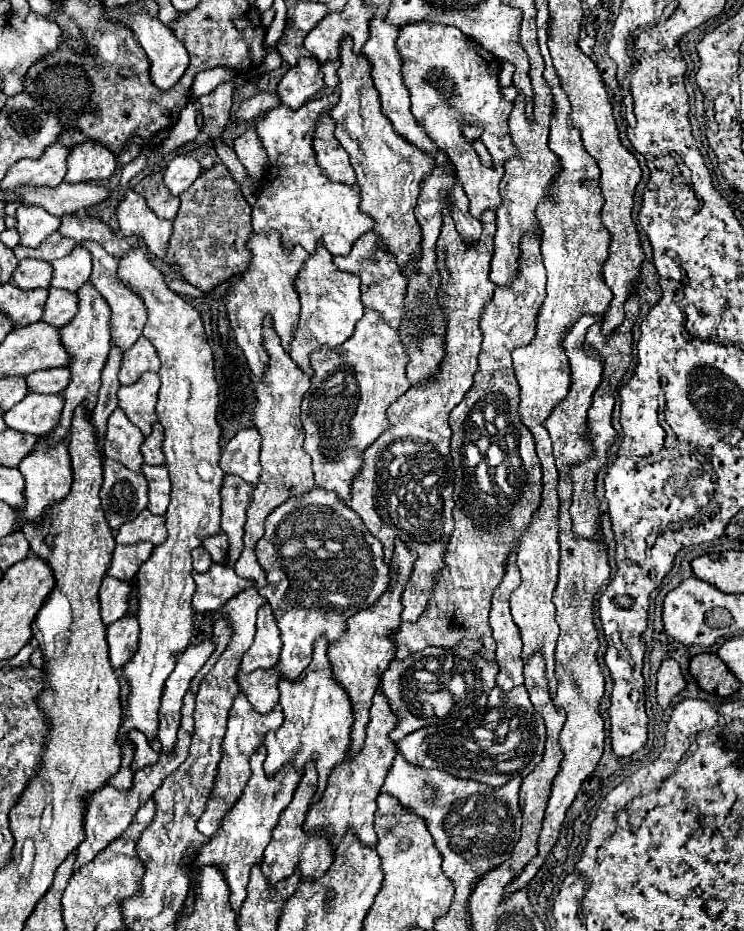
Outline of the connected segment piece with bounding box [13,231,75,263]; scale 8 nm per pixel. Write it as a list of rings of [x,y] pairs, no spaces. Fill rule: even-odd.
[[[59,231],[51,233],[37,249],[29,249],[29,247],[21,247],[17,245],[13,249],[15,257],[21,261],[21,259],[27,259],[27,257],[33,257],[33,259],[41,259],[41,261],[47,261],[51,263],[53,259],[59,259],[59,257],[65,257],[73,251],[75,247],[75,241],[73,239],[65,239]]]

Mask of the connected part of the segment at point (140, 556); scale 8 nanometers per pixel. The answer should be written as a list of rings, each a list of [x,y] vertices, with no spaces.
[[[135,543],[135,545],[117,545],[113,551],[113,559],[111,559],[111,567],[109,567],[109,575],[123,579],[123,581],[131,581],[135,577],[135,573],[139,571],[141,563],[145,563],[149,559],[153,551],[153,543]]]

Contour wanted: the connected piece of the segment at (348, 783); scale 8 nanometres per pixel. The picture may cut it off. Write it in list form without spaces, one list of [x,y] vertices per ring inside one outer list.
[[[377,691],[373,695],[373,705],[371,705],[369,717],[371,719],[367,723],[367,739],[365,739],[363,749],[353,759],[345,757],[345,761],[333,769],[333,773],[327,779],[327,789],[325,789],[321,801],[309,809],[307,819],[305,819],[305,827],[303,827],[305,833],[307,835],[317,833],[317,835],[327,837],[333,849],[337,847],[337,843],[341,843],[341,839],[347,831],[353,831],[357,835],[357,839],[367,847],[377,843],[377,835],[373,831],[373,819],[375,819],[375,809],[377,809],[375,799],[383,785],[385,773],[389,771],[391,761],[397,753],[395,743],[389,741],[389,737],[387,737],[389,731],[395,727],[397,717],[391,713],[387,697],[381,691]]]

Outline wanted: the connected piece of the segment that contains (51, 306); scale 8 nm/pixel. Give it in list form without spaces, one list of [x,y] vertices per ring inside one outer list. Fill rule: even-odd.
[[[49,287],[49,297],[45,303],[43,321],[63,327],[73,319],[73,315],[77,315],[77,305],[79,305],[79,299],[75,293]]]

